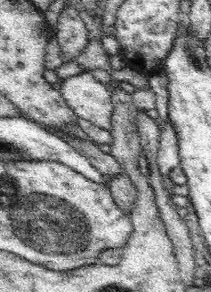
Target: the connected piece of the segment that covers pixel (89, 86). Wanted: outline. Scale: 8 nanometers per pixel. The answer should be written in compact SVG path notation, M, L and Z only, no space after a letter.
M84 71L68 79L59 80L57 85L65 103L78 118L87 118L99 128L109 131L112 126L112 92Z

